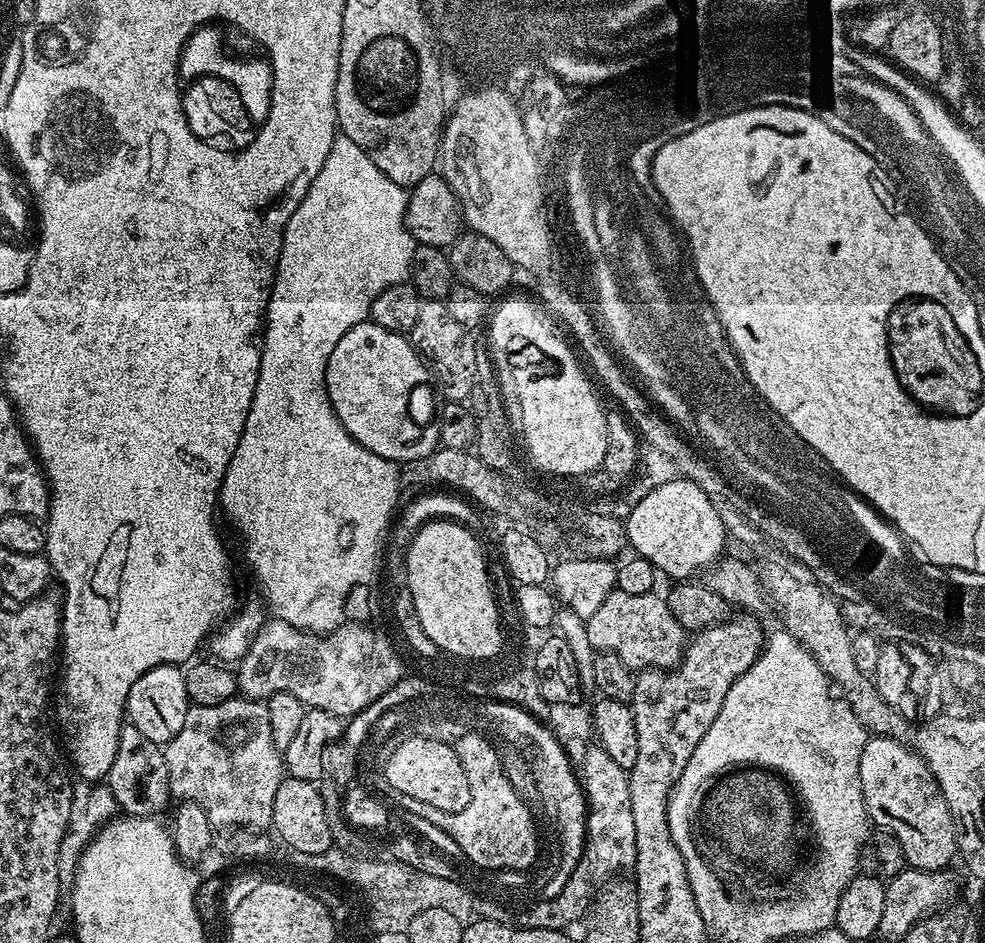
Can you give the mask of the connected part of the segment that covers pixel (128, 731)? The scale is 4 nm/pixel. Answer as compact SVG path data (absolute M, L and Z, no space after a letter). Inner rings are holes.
M126 722L120 727L118 750L114 754L114 766L110 766L106 783L114 794L117 805L128 816L159 817L159 812L167 806L168 800L170 801L164 748L150 742L150 738L146 738L146 734L138 730L138 726Z

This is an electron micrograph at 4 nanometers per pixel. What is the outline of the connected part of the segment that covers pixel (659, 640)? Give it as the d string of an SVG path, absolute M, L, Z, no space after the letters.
M613 591L609 594L606 600L602 602L602 606L599 606L593 616L586 620L593 649L596 652L612 652L618 658L622 658L622 662L627 668L633 670L675 668L680 663L680 659L684 657L686 633L684 627L678 622L678 618L674 618L674 614L670 614L667 599L663 595L656 595L655 591L646 594L622 594Z

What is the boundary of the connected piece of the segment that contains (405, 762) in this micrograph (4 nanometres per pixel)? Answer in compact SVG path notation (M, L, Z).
M422 736L397 743L389 754L385 776L394 790L408 794L418 802L426 802L426 806L438 806L438 810L443 812L457 812L470 802L470 782L466 782L466 770L462 770L455 747L446 741Z

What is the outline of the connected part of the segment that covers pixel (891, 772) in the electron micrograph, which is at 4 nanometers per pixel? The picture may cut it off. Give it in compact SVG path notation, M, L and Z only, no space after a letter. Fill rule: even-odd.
M873 735L862 750L860 763L862 778L862 798L866 802L868 819L877 829L894 834L904 851L904 862L909 868L938 872L949 867L948 864L958 856L956 847L956 827L952 821L950 810L946 806L946 798L928 769L928 763L920 757L905 741L896 740L893 736Z

